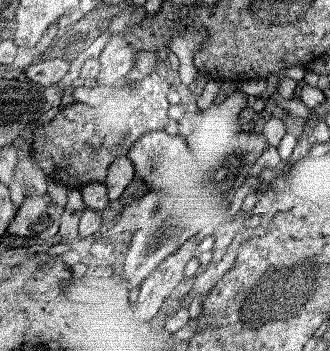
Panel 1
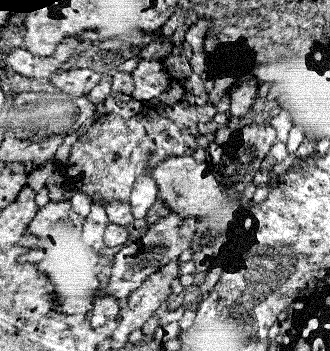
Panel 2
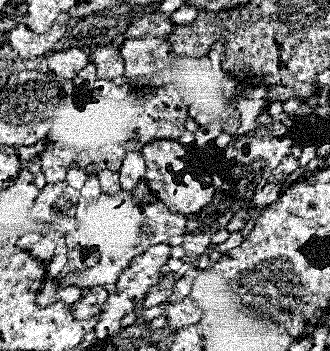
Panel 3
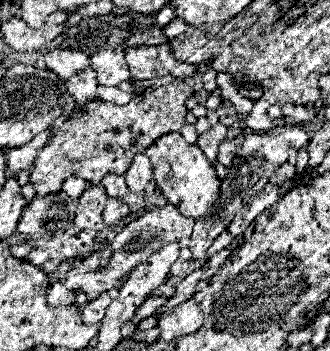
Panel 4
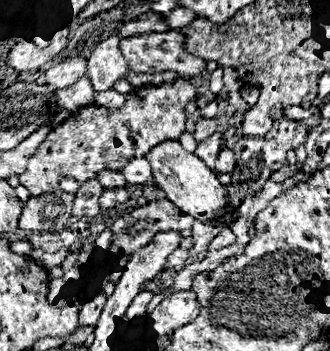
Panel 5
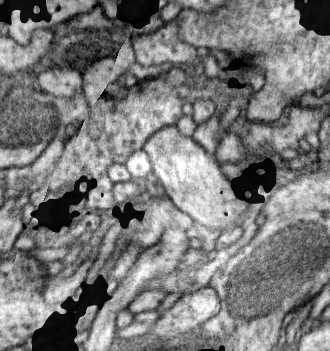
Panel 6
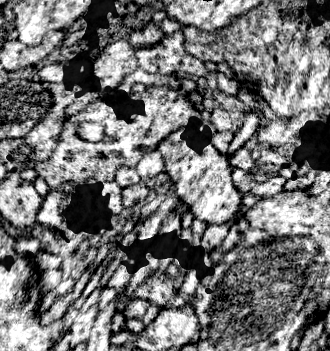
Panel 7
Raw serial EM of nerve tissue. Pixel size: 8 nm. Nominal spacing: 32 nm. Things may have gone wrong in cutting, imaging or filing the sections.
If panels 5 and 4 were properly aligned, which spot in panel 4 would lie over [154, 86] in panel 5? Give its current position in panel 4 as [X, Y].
[154, 88]

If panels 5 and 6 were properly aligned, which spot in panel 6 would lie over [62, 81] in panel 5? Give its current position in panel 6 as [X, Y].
[59, 89]

